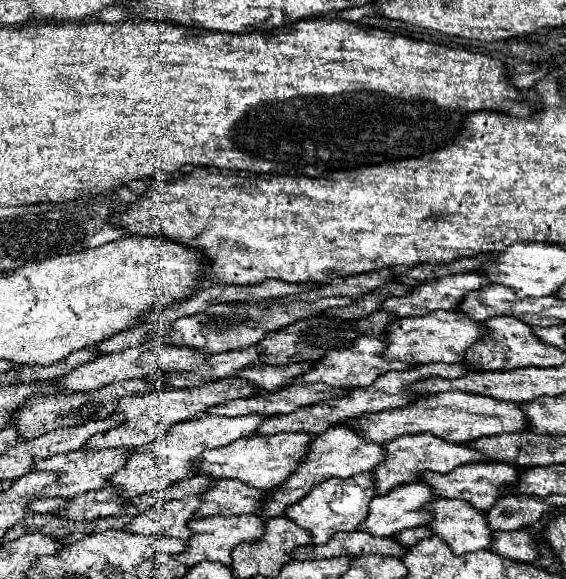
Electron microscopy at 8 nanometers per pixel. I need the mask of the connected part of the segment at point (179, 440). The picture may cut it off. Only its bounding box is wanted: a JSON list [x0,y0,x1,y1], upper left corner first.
[111,415,267,497]

